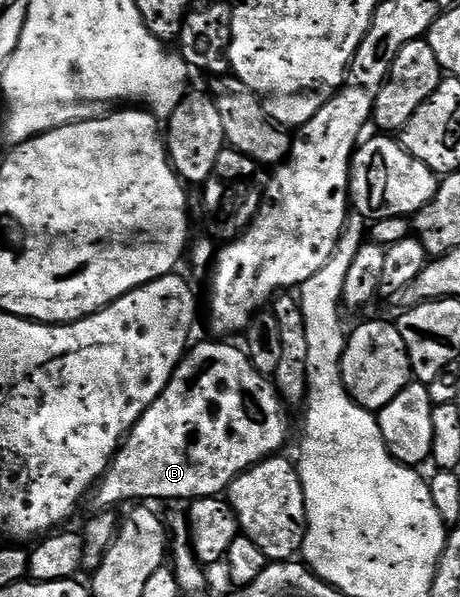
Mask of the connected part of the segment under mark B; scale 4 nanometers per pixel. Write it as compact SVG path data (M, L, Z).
M210 340L214 342L202 342L198 347L195 345L193 349L187 353L180 363L174 369L174 377L170 379L170 383L164 388L164 392L154 403L144 412L144 416L140 416L138 423L132 427L130 433L126 435L125 442L118 447L118 453L110 462L110 467L106 469L106 473L98 479L92 490L92 499L94 498L94 510L98 512L110 512L121 502L133 503L135 500L150 500L146 498L186 498L185 500L193 500L195 498L217 498L223 492L229 491L230 482L236 480L236 476L240 476L248 468L252 468L258 462L264 461L265 458L273 458L279 453L278 450L286 442L286 437L290 434L290 422L286 419L287 403L283 402L282 395L278 392L278 387L267 375L259 372L252 364L249 354L241 345L229 346L231 343L226 340Z

